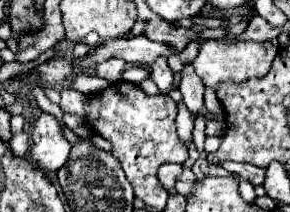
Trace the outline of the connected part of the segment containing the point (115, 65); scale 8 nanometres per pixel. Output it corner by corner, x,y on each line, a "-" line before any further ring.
107,59
107,61
103,61
103,63
99,63
97,67
95,67
95,73
97,73
97,77
101,77
101,79
105,79
105,81
109,81
109,83
115,83
115,81
121,81
121,75
123,75
123,71
125,71
125,61
123,59

